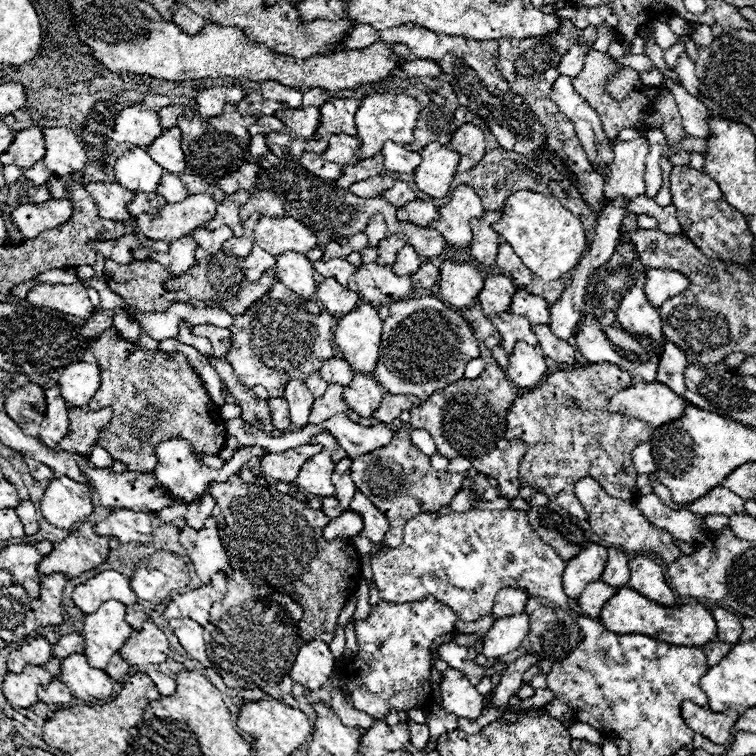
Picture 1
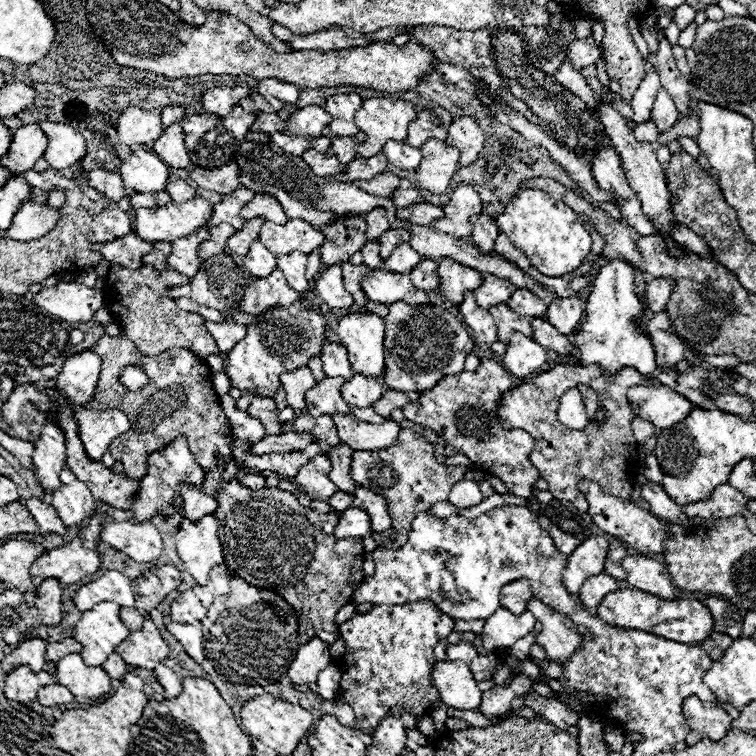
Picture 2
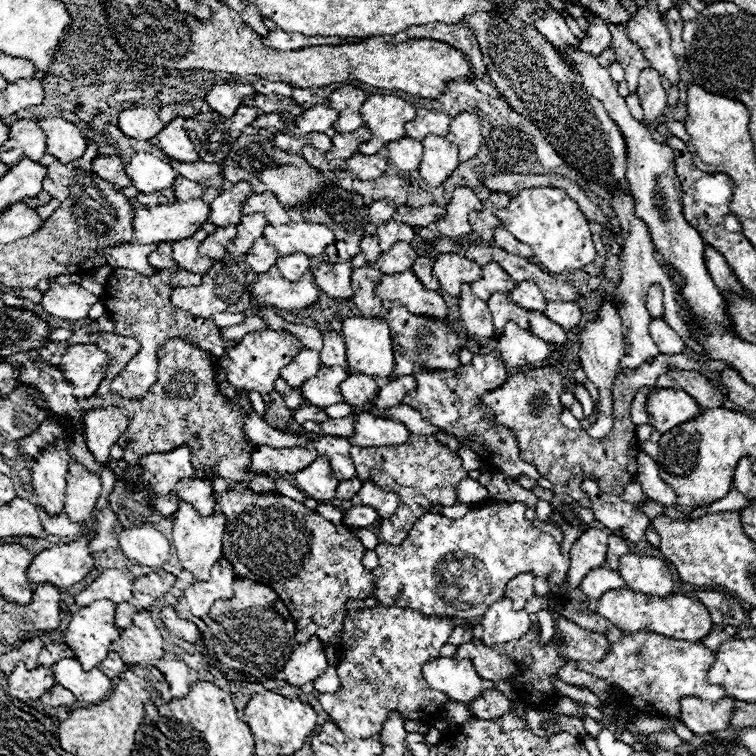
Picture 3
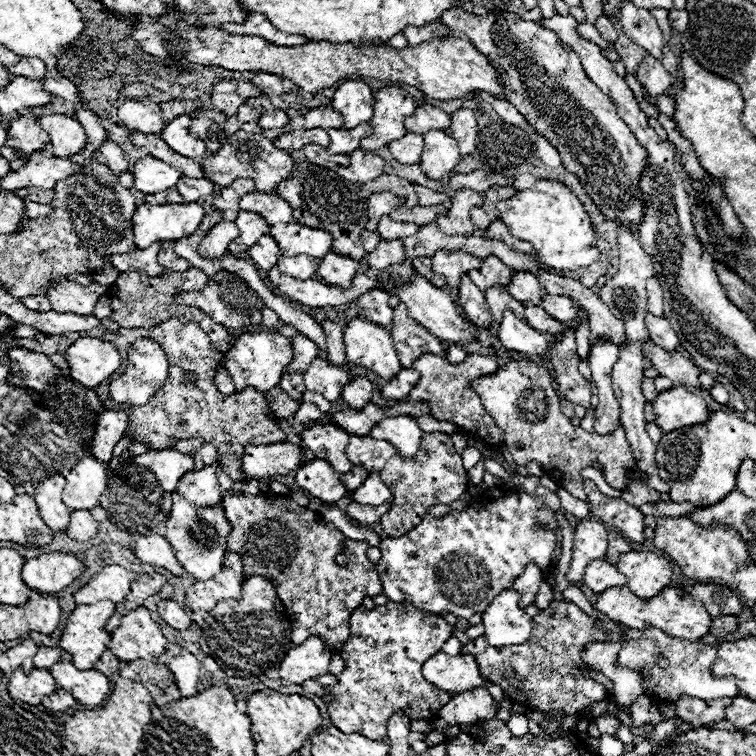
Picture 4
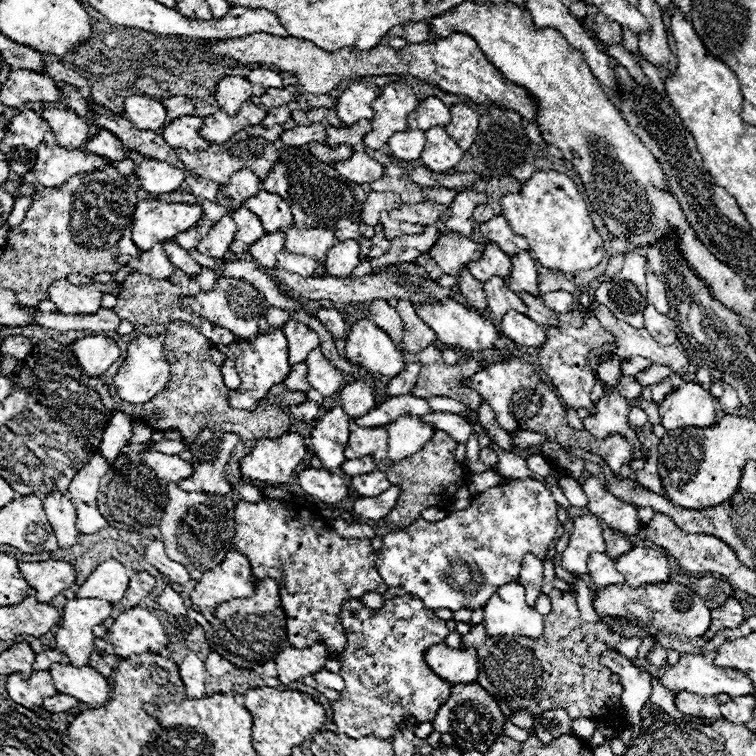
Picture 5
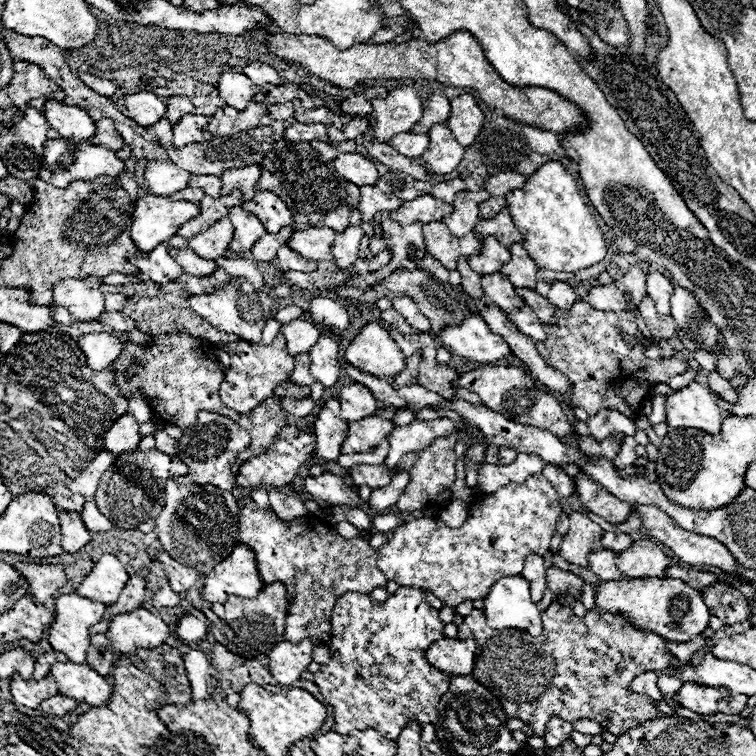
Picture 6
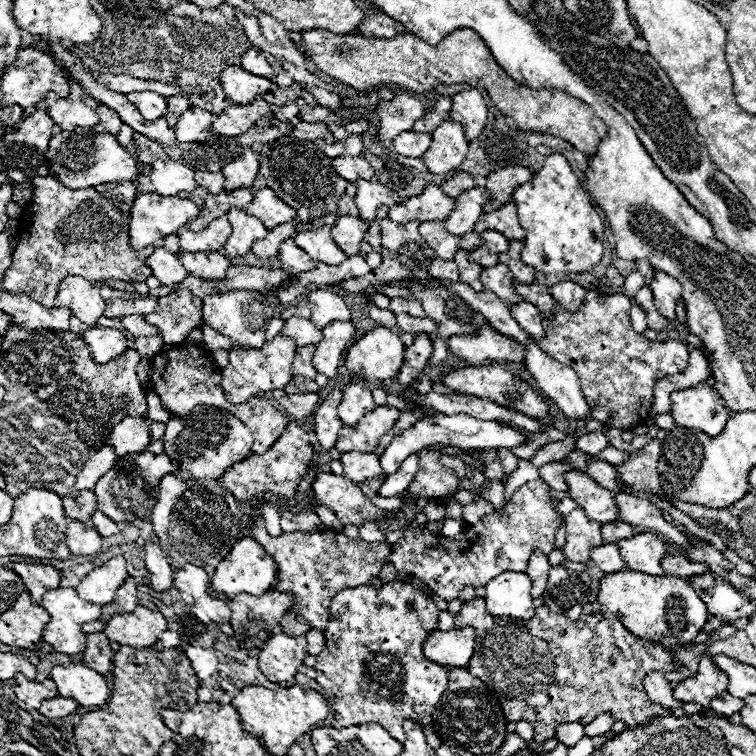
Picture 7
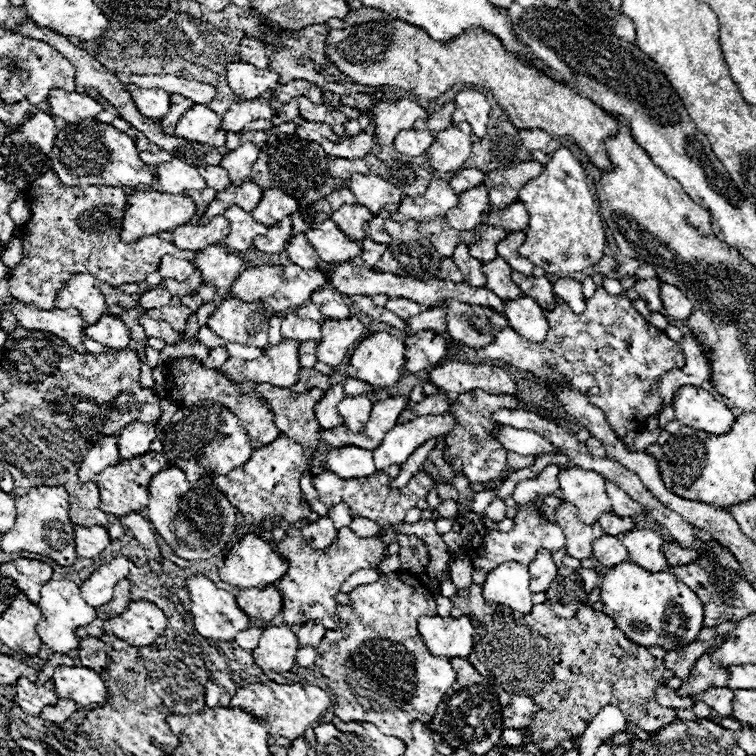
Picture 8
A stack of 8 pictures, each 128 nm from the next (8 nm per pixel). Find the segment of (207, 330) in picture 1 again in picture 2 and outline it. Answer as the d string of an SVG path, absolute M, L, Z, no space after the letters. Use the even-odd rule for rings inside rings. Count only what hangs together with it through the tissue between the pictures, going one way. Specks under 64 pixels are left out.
M206 322L206 328L212 334L212 338L216 340L220 354L228 354L234 348L234 344L238 344L246 336L248 326L238 324L238 322L222 322L222 324Z

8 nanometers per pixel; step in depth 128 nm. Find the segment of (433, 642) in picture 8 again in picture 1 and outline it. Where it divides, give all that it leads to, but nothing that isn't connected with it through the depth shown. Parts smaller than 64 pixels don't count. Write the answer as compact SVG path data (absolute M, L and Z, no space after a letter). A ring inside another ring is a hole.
M448 668L442 672L440 692L444 710L460 718L476 720L484 708L484 696L470 684L470 680L460 670Z

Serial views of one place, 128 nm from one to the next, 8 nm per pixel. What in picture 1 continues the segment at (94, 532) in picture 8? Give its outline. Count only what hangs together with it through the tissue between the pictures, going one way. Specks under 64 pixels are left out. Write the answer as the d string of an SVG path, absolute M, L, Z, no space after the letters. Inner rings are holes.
M58 386L46 390L46 412L44 422L40 424L40 442L46 448L60 448L60 440L68 434L70 420L68 420L68 404L60 396Z

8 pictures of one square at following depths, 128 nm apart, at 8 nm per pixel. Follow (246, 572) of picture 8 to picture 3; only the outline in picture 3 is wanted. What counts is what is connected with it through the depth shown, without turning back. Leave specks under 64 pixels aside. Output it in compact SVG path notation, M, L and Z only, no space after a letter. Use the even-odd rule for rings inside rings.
M220 558L212 568L208 582L194 582L184 590L184 596L178 600L178 610L186 610L198 618L204 618L216 600L232 598L232 584L236 572L226 558Z

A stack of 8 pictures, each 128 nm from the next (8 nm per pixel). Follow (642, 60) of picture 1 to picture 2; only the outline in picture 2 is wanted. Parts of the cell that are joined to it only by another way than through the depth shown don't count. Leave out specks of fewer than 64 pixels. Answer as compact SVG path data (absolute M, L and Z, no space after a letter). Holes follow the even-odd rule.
M645 58L644 67L645 78L630 102L634 112L632 121L636 123L645 122L650 118L657 91L662 86L660 77L648 58Z

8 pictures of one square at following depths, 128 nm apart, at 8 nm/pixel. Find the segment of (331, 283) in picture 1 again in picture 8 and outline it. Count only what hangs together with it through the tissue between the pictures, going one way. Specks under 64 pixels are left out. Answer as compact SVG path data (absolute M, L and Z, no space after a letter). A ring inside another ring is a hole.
M342 204L334 214L332 220L354 240L364 240L364 222L372 218L372 212L362 204Z

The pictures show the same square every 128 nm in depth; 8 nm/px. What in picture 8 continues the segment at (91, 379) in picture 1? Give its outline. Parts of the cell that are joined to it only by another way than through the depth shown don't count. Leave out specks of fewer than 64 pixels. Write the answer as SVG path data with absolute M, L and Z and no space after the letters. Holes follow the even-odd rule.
M110 314L100 318L100 322L86 326L86 336L116 350L124 350L130 344L130 328Z

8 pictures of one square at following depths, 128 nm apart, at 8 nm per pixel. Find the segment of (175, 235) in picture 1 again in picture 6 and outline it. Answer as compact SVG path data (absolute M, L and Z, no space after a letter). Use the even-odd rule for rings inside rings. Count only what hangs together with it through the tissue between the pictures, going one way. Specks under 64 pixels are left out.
M146 194L136 200L130 236L138 250L150 252L160 242L172 238L184 222L196 218L198 214L200 210L194 202Z

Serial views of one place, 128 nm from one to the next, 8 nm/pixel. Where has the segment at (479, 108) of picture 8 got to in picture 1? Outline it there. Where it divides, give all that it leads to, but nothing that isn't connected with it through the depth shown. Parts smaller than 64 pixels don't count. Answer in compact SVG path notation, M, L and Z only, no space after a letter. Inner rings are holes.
M462 124L450 140L450 148L460 154L458 172L470 170L484 156L484 136L482 130L474 124Z

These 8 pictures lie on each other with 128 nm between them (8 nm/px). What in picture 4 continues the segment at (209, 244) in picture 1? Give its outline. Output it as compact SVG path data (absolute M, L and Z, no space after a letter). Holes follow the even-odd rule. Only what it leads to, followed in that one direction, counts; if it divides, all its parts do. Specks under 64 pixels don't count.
M222 220L218 222L200 242L200 254L202 256L208 256L208 258L220 258L226 254L228 250L228 244L238 238L240 230L234 222L228 222L228 220Z

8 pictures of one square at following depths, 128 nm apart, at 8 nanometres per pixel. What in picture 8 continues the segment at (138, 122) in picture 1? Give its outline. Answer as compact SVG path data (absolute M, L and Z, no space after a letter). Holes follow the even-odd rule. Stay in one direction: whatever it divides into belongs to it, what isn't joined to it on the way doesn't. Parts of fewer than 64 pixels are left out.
M128 84L126 90L132 94L132 100L136 102L136 108L140 114L152 120L164 118L170 110L170 94L162 88L140 88L136 84Z

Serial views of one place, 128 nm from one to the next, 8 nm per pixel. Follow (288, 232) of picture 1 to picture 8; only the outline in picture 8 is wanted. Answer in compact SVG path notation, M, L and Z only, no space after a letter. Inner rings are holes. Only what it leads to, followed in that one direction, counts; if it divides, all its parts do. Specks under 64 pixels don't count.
M324 220L316 230L308 230L306 238L324 262L352 260L362 254L362 242L350 240L332 220Z

